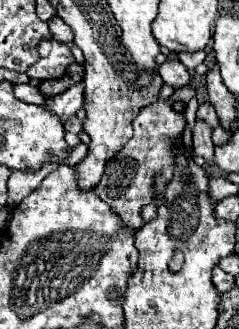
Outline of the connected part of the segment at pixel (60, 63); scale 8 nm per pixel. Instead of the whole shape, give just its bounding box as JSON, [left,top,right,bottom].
[27,40,73,80]

